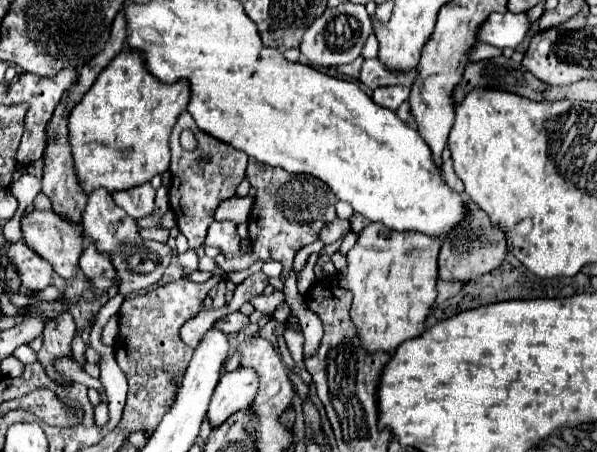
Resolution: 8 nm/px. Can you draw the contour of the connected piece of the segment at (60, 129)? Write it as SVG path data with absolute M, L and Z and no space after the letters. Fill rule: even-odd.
M64 100L60 102L60 106L56 108L54 112L54 118L52 122L48 124L48 146L46 146L46 152L44 152L44 178L42 178L42 192L50 198L52 202L52 210L56 214L60 214L62 218L70 220L70 222L76 222L80 224L82 222L82 212L86 208L86 200L88 196L86 194L80 194L80 190L76 190L76 176L72 174L72 154L68 150L68 128L66 128L66 120L68 120L68 114L64 110Z

